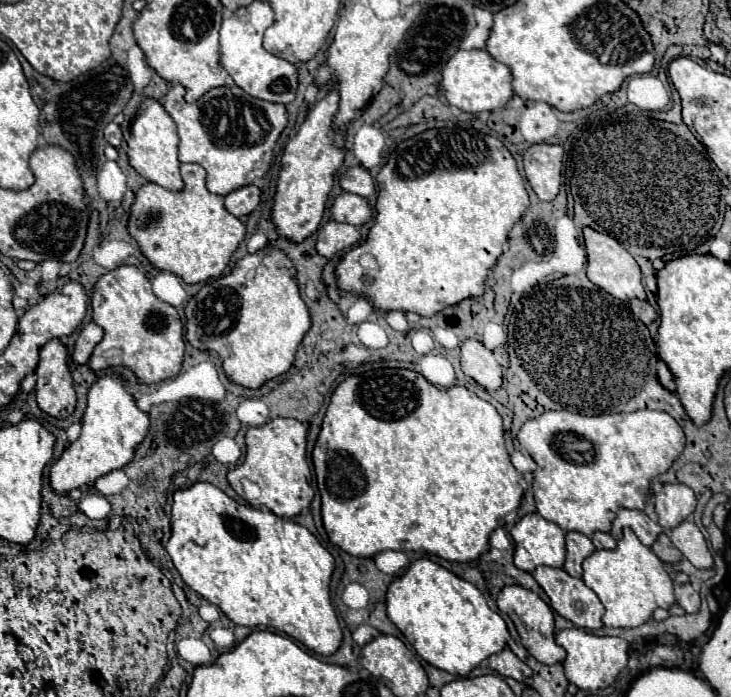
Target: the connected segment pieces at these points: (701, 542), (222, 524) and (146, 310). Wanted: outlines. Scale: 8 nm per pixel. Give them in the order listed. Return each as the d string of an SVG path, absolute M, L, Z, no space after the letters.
M683 521L671 531L671 543L697 567L697 569L711 569L713 557L707 549L705 537L693 521Z
M195 483L173 495L171 537L167 553L189 589L217 605L233 623L245 627L267 625L303 643L317 655L333 655L341 645L341 627L329 599L333 557L299 523L237 503L211 483Z
M119 265L117 269L105 273L95 285L91 307L93 307L93 321L105 329L103 341L95 347L95 351L91 355L91 361L89 361L91 371L101 371L101 369L107 369L113 365L125 365L137 375L137 379L141 383L147 383L147 385L171 379L181 371L183 355L185 355L183 321L175 307L171 307L165 301L159 301L159 297L151 291L149 279L137 267Z

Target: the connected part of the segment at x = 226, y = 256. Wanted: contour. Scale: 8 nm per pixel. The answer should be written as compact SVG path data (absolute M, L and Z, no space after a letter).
M182 163L180 174L185 189L179 193L171 193L155 183L147 183L137 191L129 215L129 233L153 267L175 273L185 283L201 283L223 275L247 229L239 217L225 209L221 195L207 191L207 173L201 165Z

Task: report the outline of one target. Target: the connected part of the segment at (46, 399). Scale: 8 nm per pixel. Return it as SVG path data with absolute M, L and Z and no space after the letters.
M51 339L39 355L39 381L35 387L37 403L45 413L65 419L75 411L77 403L73 377L67 365L67 347L59 339Z

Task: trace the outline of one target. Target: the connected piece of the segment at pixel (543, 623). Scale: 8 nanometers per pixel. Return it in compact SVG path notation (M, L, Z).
M511 585L511 587L503 587L499 597L497 597L497 607L499 611L503 611L505 615L511 617L511 621L515 623L515 629L521 637L523 647L543 665L555 665L561 663L567 653L563 647L559 647L555 643L555 621L553 621L553 611L551 607L533 591L523 589L519 585Z

